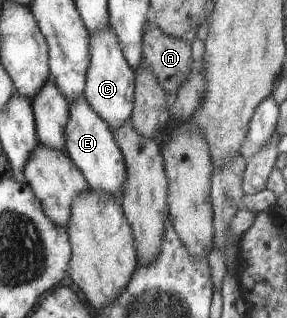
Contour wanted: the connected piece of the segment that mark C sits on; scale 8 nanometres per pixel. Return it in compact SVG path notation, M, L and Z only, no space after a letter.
M111 26L90 33L90 66L86 72L84 95L92 108L112 130L124 125L134 110L134 88L137 74L127 61L122 44Z

